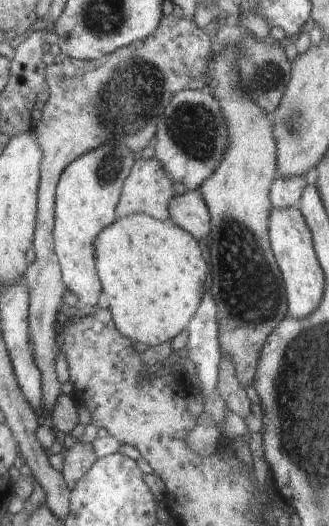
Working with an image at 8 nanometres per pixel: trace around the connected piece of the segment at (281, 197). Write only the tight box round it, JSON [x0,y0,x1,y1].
[269,172,306,210]

